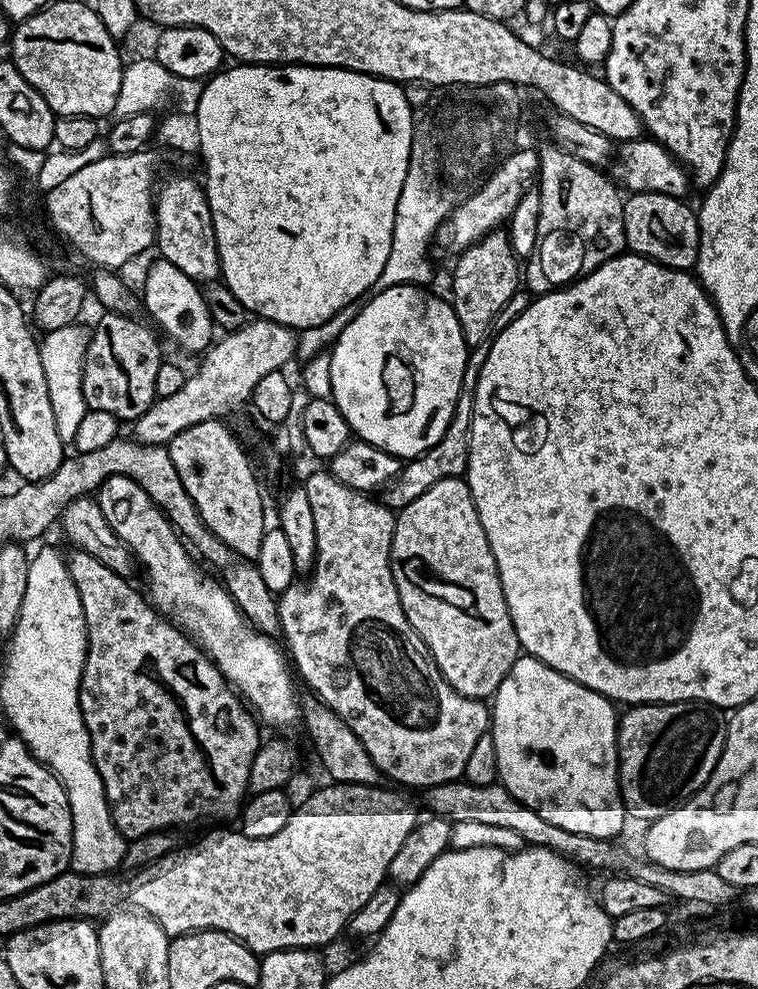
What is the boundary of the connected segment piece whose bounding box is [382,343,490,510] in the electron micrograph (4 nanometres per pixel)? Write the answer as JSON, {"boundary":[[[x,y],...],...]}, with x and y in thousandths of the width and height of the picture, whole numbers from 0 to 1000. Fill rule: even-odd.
{"boundary":[[[646,347],[632,348],[620,353],[615,374],[609,378],[609,390],[604,398],[604,406],[599,411],[599,419],[594,423],[594,431],[588,431],[588,439],[573,447],[573,451],[563,453],[554,461],[542,462],[529,472],[526,481],[505,494],[504,506],[513,514],[526,516],[546,508],[551,499],[562,499],[573,487],[583,487],[588,483],[611,482],[617,475],[617,460],[620,459],[620,439],[623,438],[623,424],[625,423],[625,402],[631,382],[636,378],[636,370],[641,370],[641,362],[646,358]]]}

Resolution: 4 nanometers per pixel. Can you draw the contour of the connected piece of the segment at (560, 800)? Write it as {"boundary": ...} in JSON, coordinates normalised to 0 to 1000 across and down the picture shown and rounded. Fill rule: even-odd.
{"boundary":[[[687,662],[686,666],[678,669],[678,673],[673,673],[668,686],[662,686],[662,690],[652,701],[652,707],[646,712],[646,743],[657,758],[658,792],[670,797],[673,803],[678,803],[678,807],[683,807],[683,811],[699,815],[699,819],[715,823],[715,827],[720,827],[720,831],[731,831],[731,835],[741,835],[741,839],[752,839],[752,843],[773,843],[778,847],[811,850],[813,844],[823,837],[826,822],[823,809],[818,805],[818,774],[813,766],[815,720],[807,716],[811,716],[809,709],[793,700],[785,700],[773,695],[772,692],[753,688],[747,681],[720,673],[712,667],[704,666],[703,663]]]}

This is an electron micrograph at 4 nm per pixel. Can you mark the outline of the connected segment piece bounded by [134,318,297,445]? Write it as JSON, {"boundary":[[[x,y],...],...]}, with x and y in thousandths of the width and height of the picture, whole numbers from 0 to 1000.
{"boundary":[[[335,322],[294,340],[297,341],[293,344],[286,343],[265,361],[264,370],[255,379],[252,377],[244,383],[240,393],[235,394],[234,398],[224,398],[216,403],[208,402],[198,415],[177,427],[177,433],[179,433],[177,439],[185,448],[220,450],[240,435],[260,430],[261,427],[299,422],[298,419],[331,403],[335,390],[340,388],[342,383],[348,382],[351,378],[371,375],[391,356],[392,337],[360,324]]]}

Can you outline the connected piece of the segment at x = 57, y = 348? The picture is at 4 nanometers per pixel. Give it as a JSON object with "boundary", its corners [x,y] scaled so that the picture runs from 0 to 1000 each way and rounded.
{"boundary":[[[99,326],[59,337],[51,347],[66,408],[71,414],[73,431],[77,432],[77,441],[87,449],[94,448],[98,439],[103,437],[104,428],[108,427],[116,414],[112,400],[108,398],[108,374],[121,337],[116,330],[111,331],[107,328]]]}

